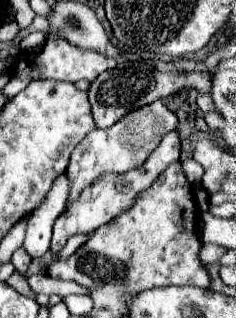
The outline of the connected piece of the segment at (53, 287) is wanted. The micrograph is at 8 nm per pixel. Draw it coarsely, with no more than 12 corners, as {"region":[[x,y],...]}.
{"region":[[47,274],[27,278],[37,294],[87,294],[75,282],[53,280]]}

